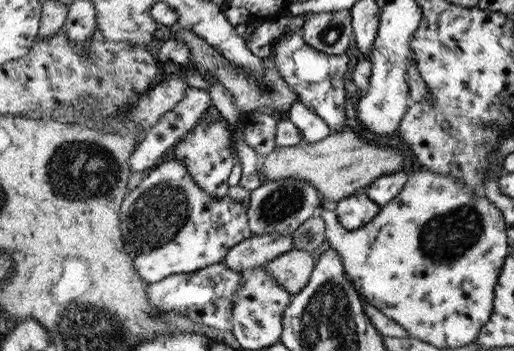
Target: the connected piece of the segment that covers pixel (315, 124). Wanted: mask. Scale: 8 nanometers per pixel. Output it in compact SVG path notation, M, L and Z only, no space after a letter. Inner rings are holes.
M298 100L290 106L286 117L294 126L300 130L302 134L302 144L312 144L312 142L320 142L331 134L330 128L318 114L314 114L312 110L308 110L306 104Z

